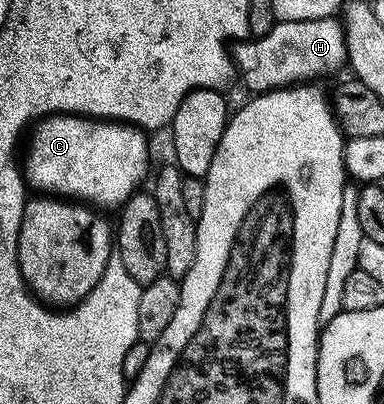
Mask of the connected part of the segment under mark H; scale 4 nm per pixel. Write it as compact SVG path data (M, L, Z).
M320 16L313 21L303 23L276 23L271 31L263 38L253 42L249 40L240 43L233 52L240 79L244 80L246 86L252 91L252 95L266 95L272 91L280 91L284 88L309 84L329 74L337 74L348 65L347 35L344 23L340 19L326 18Z

